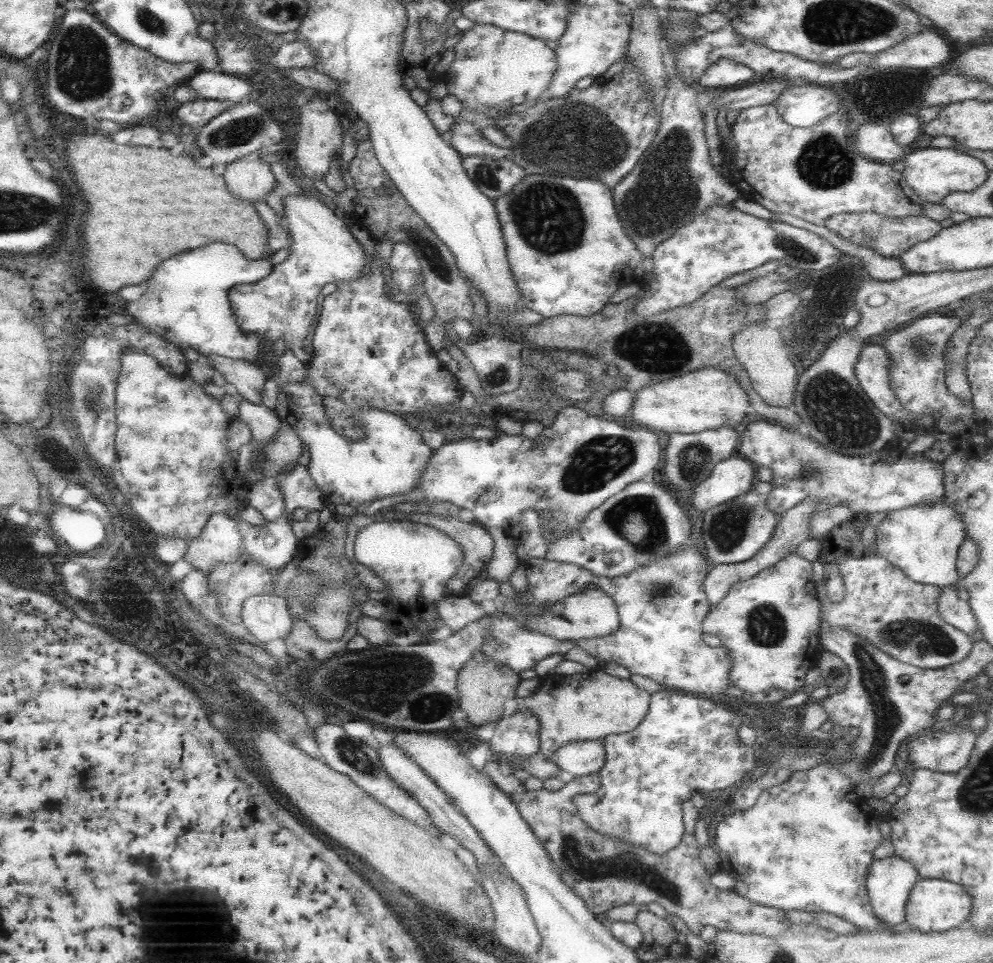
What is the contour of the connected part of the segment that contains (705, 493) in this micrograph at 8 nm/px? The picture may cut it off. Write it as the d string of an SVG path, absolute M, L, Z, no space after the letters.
M729 456L717 462L709 475L689 494L693 496L693 508L703 512L745 494L753 484L755 473L756 468L741 456Z

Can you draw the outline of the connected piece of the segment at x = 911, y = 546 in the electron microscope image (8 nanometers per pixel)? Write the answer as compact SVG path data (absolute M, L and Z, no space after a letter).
M945 500L889 511L874 527L875 552L898 568L909 580L939 588L955 586L955 560L966 532L957 512Z

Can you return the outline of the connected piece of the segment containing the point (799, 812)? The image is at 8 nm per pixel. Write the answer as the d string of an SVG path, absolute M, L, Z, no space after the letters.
M824 762L820 765L807 768L805 770L797 770L791 774L785 774L785 780L777 785L761 790L755 802L750 808L743 811L733 811L733 813L721 820L715 826L713 832L713 844L719 858L721 858L721 868L727 870L731 874L731 878L735 881L735 886L731 889L739 896L745 897L753 904L760 904L777 910L801 910L801 912L827 912L838 916L845 922L855 925L859 930L873 931L884 928L883 922L879 922L869 906L867 892L864 887L864 881L868 874L869 864L873 860L873 850L882 842L881 832L879 832L879 824L881 815L867 804L867 798L855 793L855 786L851 783L849 777L843 775L837 765Z

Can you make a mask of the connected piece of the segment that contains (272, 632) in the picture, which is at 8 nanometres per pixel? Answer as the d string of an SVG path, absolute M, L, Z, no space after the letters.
M253 595L241 603L240 623L262 645L277 638L286 638L291 629L292 615L286 599L276 595Z

